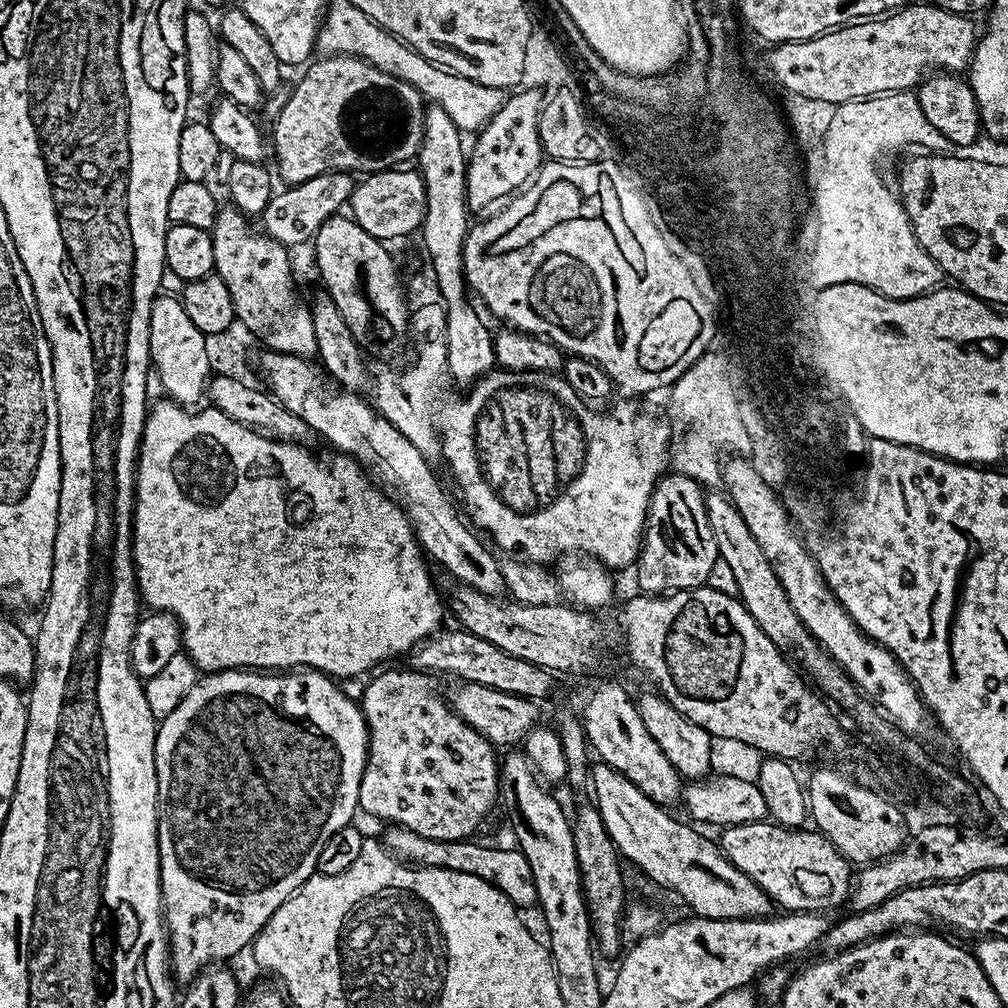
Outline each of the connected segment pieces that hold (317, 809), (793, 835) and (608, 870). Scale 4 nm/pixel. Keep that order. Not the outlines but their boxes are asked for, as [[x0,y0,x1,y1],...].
[[154,668,368,982],[718,822,854,912],[572,803,625,956]]

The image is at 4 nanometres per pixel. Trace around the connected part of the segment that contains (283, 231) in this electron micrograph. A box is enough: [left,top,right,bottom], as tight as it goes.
[260,170,356,248]

